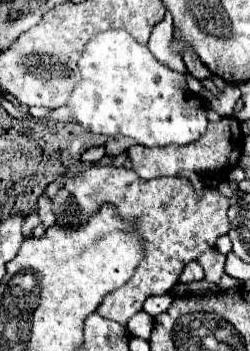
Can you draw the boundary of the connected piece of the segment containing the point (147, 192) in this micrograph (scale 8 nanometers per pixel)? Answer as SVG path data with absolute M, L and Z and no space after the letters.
M91 166L65 182L53 198L53 212L59 226L77 226L87 222L101 204L113 204L121 218L139 220L137 232L145 238L145 258L137 266L131 280L119 290L105 296L97 312L103 318L127 324L129 318L141 310L149 296L169 294L171 286L179 282L183 266L205 250L215 246L215 240L231 230L227 220L229 200L211 186L205 186L201 196L187 178L157 178L143 180L133 170L123 166Z

